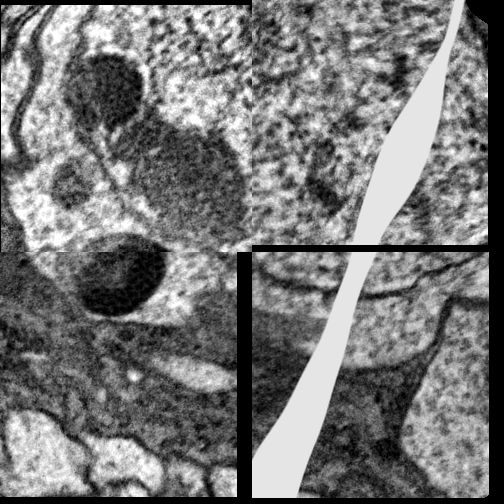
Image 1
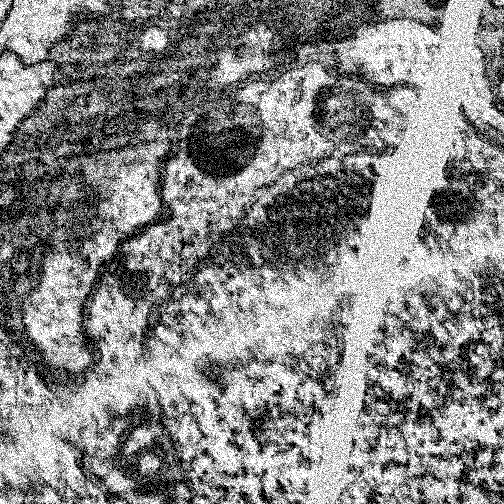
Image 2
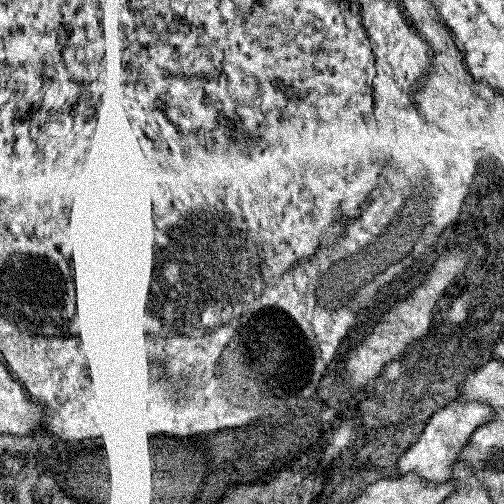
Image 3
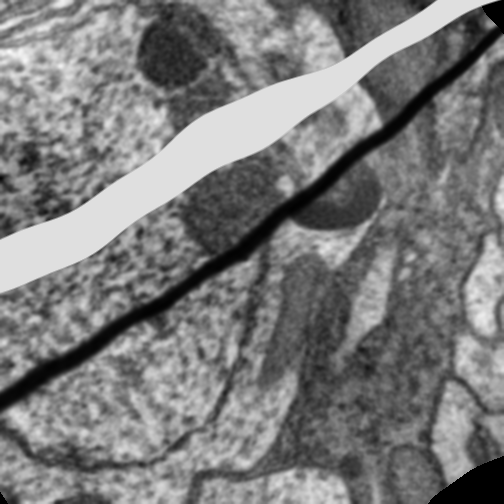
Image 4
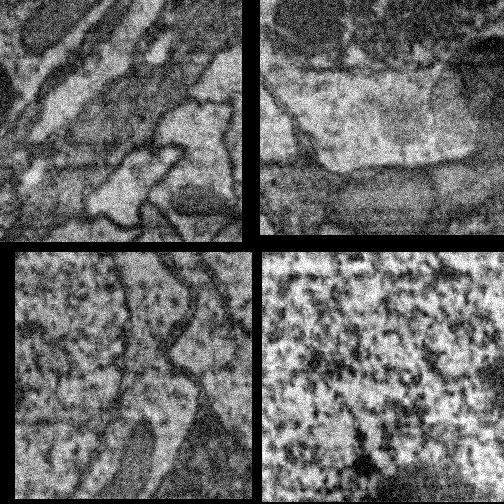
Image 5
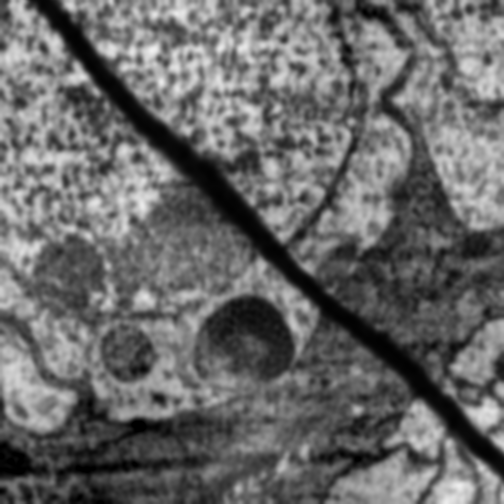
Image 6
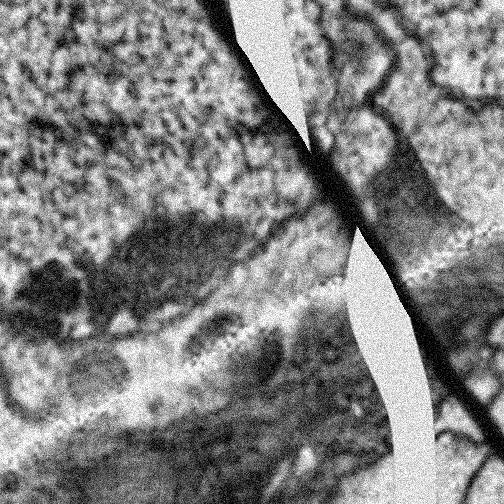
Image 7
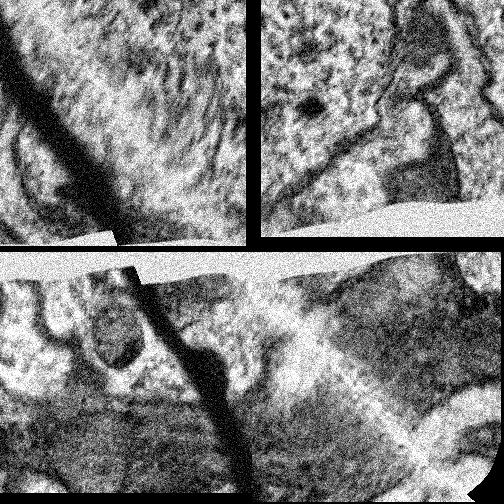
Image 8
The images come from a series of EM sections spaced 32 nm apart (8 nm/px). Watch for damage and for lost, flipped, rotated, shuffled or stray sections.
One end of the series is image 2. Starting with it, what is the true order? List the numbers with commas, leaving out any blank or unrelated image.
2, 8, 7, 6, 1, 4, 3, 5

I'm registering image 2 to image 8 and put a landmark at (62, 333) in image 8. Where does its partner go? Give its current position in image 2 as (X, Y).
(396, 92)

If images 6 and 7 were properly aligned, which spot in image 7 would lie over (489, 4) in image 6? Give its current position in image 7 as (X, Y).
(473, 0)

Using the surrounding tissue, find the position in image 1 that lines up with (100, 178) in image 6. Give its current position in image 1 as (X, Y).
(200, 72)

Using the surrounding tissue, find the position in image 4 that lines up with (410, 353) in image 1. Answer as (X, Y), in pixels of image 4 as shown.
(257, 454)

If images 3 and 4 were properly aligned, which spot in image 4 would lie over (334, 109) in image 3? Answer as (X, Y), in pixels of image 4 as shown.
(167, 399)

